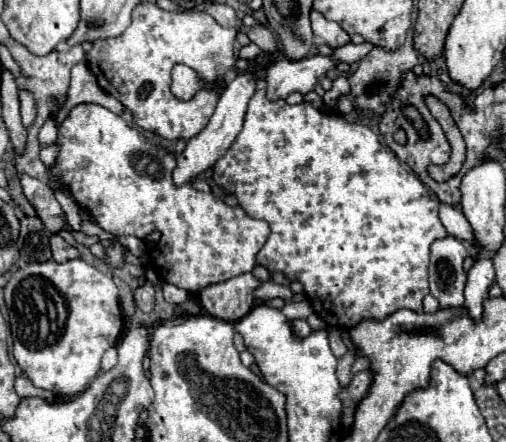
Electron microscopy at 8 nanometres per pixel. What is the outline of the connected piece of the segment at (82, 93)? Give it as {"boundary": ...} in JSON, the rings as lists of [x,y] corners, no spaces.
{"boundary":[[[80,62],[78,68],[72,70],[70,90],[68,90],[68,102],[58,110],[58,114],[54,118],[56,126],[60,126],[66,120],[66,116],[70,114],[70,110],[74,106],[78,106],[78,104],[100,104],[100,106],[116,112],[116,114],[120,114],[124,110],[124,106],[116,98],[112,98],[110,94],[106,94],[96,84],[96,78],[92,76],[90,68],[84,62]]]}

